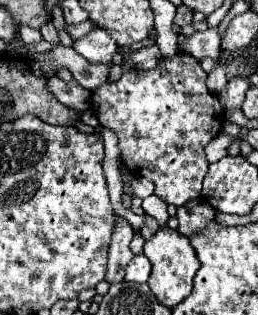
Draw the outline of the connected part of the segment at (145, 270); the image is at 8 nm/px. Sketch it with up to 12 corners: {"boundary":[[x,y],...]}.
{"boundary":[[134,255],[126,267],[126,281],[146,283],[150,261]]}

